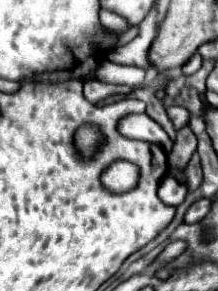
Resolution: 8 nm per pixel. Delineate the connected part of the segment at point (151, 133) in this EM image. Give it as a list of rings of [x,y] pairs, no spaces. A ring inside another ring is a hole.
[[[146,113],[122,118],[118,124],[118,131],[128,138],[150,141],[150,143],[162,147],[166,153],[170,153],[170,149],[172,149],[172,139],[166,135],[166,131],[164,131],[158,123],[152,121]]]

